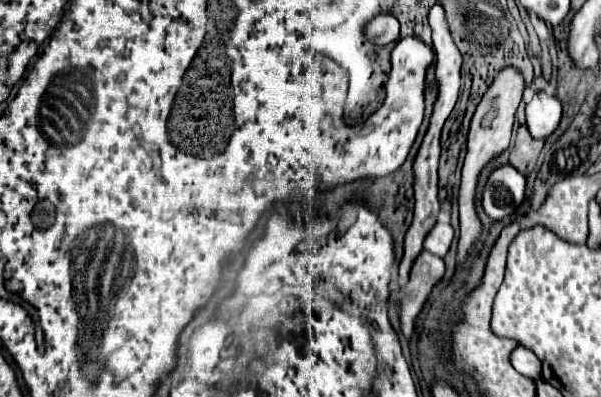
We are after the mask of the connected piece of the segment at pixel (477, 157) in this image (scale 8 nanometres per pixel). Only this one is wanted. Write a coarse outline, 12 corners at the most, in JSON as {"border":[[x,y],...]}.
{"border":[[503,69],[477,105],[459,189],[457,271],[483,231],[475,189],[509,147],[525,83]]}

